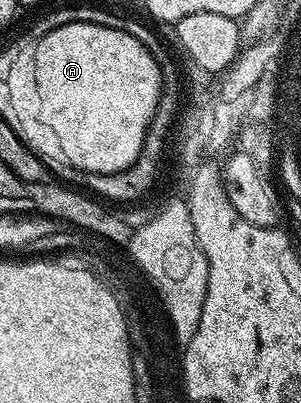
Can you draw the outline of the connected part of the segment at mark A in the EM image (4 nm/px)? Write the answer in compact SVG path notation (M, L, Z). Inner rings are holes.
M72 22L68 26L53 28L46 40L38 46L38 88L42 88L42 108L46 108L46 120L54 124L66 156L74 160L74 170L85 174L124 172L133 166L142 153L146 131L158 112L161 98L161 70L156 58L132 34L124 30L110 29L99 24Z

